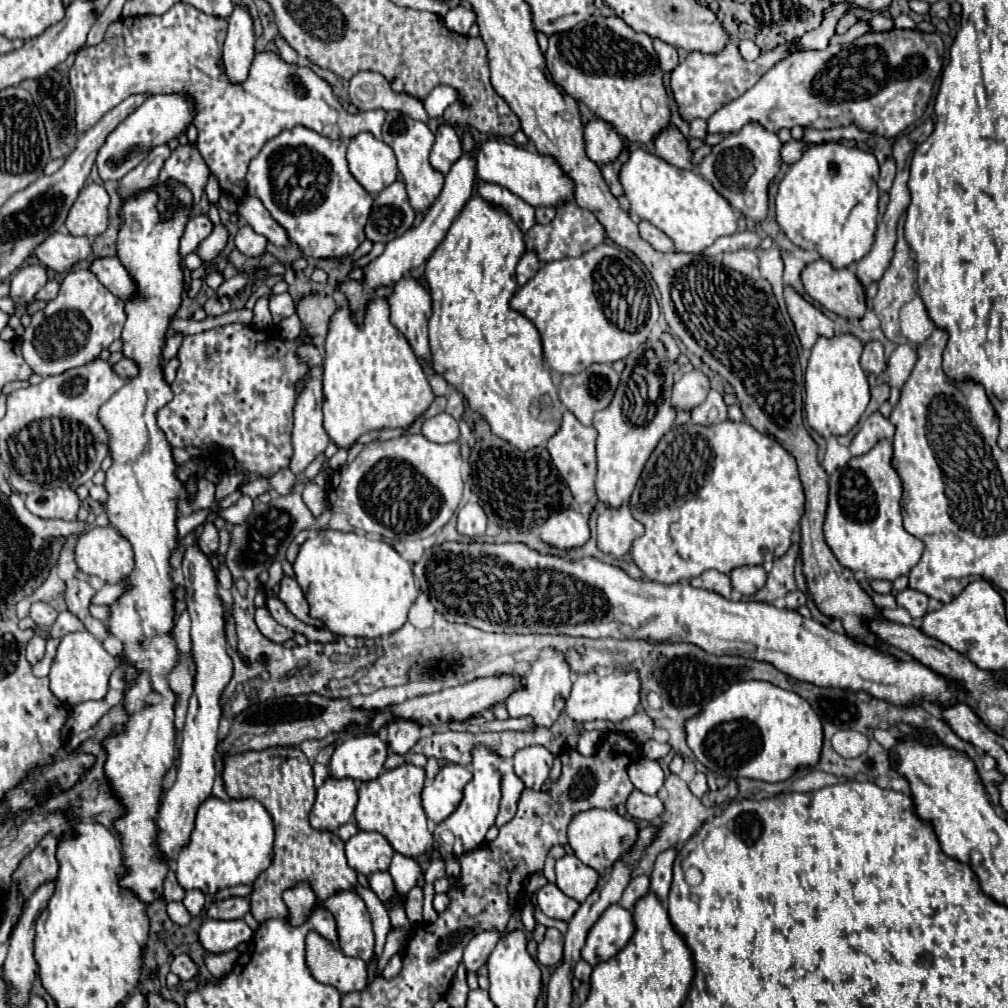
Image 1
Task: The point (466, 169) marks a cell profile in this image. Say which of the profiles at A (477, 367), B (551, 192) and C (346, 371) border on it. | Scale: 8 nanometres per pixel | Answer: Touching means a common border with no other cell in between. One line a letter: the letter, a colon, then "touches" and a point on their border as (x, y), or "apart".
A: touches (448, 228)
B: touches (475, 166)
C: touches (364, 314)

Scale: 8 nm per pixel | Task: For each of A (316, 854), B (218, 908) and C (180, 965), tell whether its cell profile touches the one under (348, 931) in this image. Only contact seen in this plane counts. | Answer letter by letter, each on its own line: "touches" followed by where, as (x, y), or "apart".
A: touches (335, 894)
B: apart
C: apart

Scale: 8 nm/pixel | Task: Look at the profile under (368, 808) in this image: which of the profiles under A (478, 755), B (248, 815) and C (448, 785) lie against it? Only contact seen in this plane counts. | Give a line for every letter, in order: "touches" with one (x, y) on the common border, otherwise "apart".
A: touches (436, 843)
B: apart
C: touches (421, 802)

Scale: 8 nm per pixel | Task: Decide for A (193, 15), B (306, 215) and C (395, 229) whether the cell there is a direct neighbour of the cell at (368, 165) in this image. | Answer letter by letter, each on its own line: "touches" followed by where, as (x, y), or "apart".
A: touches (364, 132)
B: touches (353, 174)
C: touches (387, 186)

